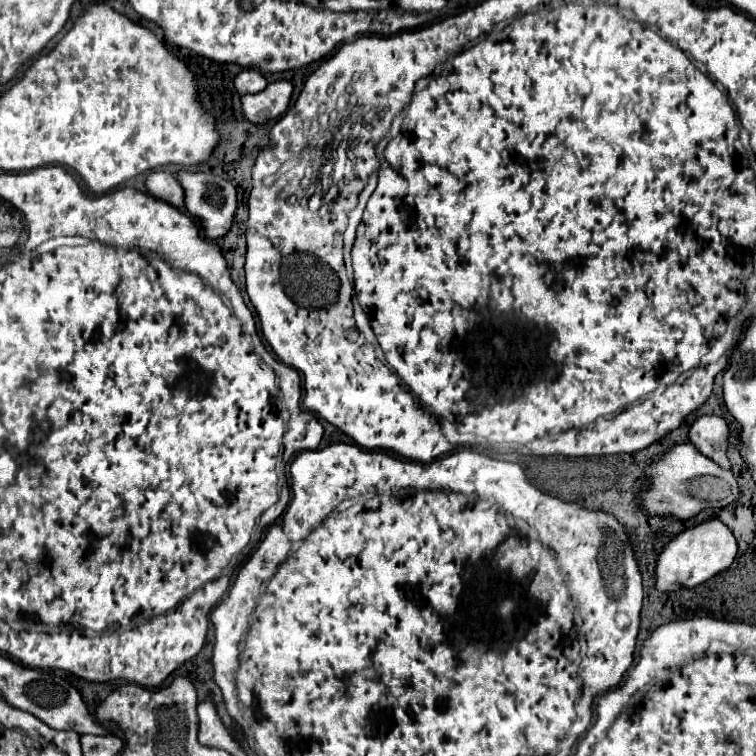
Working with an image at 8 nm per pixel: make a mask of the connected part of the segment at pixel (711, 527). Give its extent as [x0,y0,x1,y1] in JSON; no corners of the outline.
[654,519,738,593]

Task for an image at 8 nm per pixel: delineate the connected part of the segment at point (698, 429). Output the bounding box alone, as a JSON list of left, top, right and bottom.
[688,415,730,469]

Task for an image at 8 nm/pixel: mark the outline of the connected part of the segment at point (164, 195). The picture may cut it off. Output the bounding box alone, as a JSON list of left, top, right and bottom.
[146,171,184,207]

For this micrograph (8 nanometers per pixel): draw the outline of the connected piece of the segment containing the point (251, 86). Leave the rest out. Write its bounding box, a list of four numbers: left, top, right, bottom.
[234,69,268,95]

